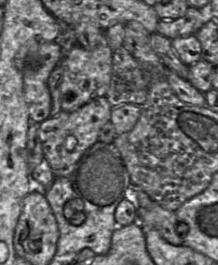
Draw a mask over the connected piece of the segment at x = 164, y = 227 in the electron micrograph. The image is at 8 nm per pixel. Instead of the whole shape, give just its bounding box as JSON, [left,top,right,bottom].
[137,204,183,246]

